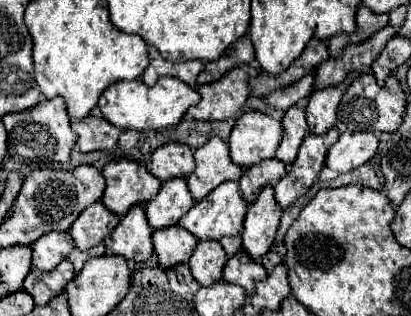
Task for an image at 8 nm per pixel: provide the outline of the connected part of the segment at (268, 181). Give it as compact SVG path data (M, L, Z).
M274 158L266 160L264 164L256 164L256 168L248 168L238 182L242 198L248 204L252 204L262 188L276 184L280 178L284 178L284 174L286 174L286 166Z

